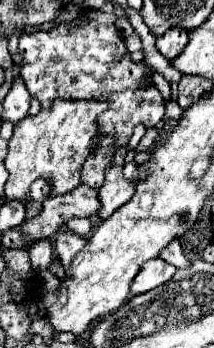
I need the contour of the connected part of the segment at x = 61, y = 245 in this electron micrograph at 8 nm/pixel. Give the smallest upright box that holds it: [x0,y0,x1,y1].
[56,230,88,271]

